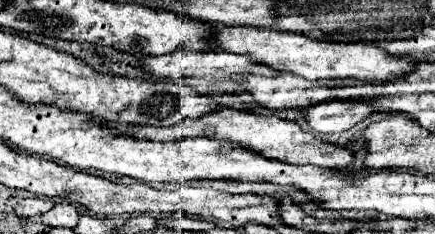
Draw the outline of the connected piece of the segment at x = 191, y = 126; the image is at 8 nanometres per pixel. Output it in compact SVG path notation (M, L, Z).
M218 109L214 113L206 113L198 119L186 119L180 121L174 127L154 127L154 125L118 125L114 127L118 133L126 133L126 137L138 137L138 139L150 139L150 141L174 141L182 137L210 137L212 141L234 141L240 145L250 145L250 149L258 149L264 157L286 161L294 165L318 165L318 167L346 167L352 161L352 153L344 147L338 147L334 143L328 143L320 139L318 135L304 133L296 123L280 119L280 117L264 117L264 115L252 115L238 109Z

